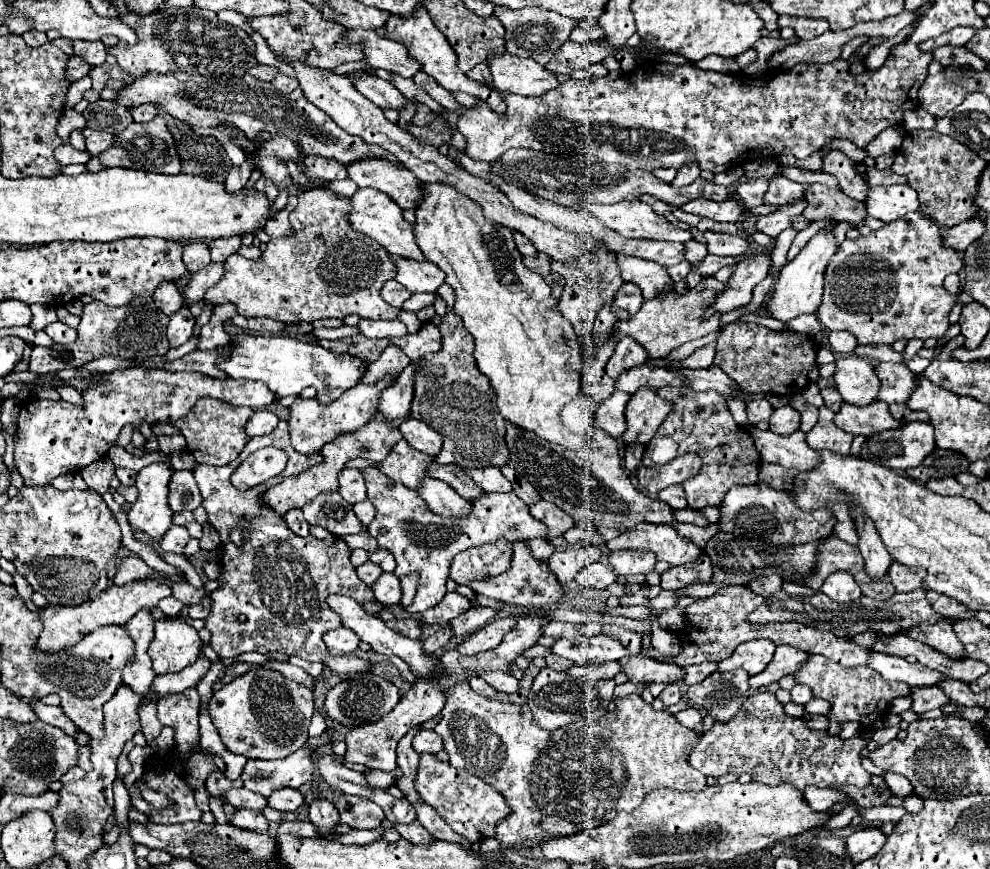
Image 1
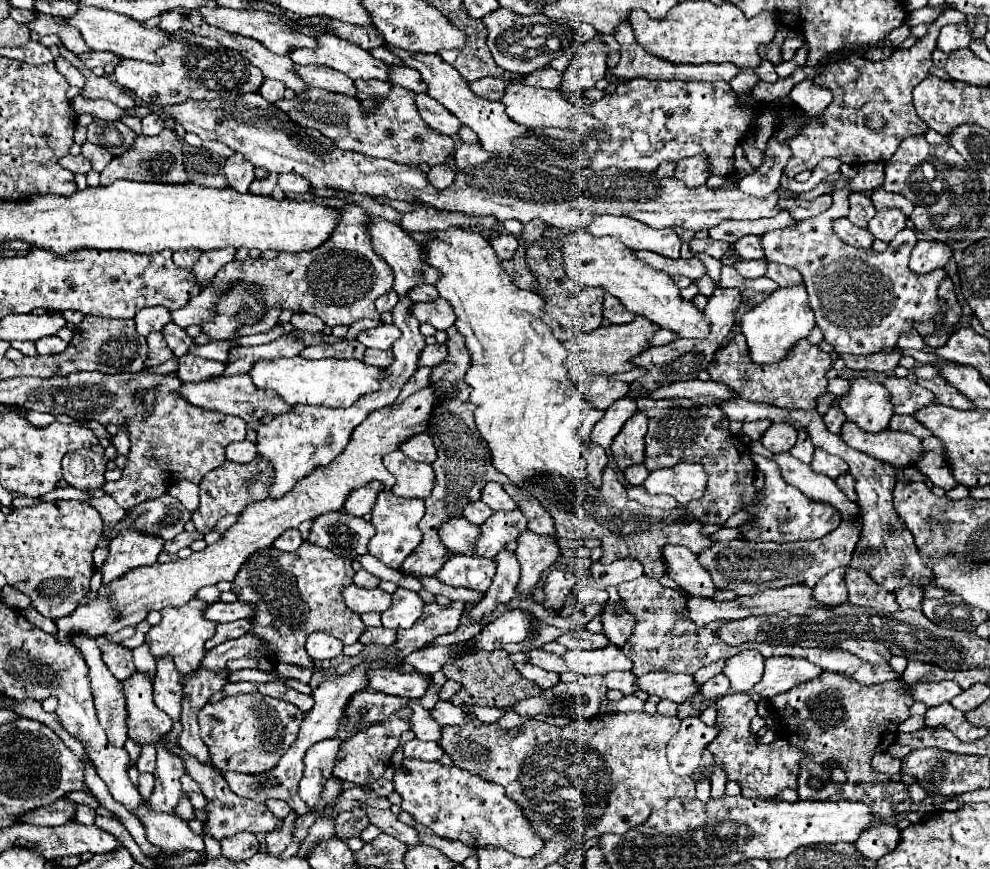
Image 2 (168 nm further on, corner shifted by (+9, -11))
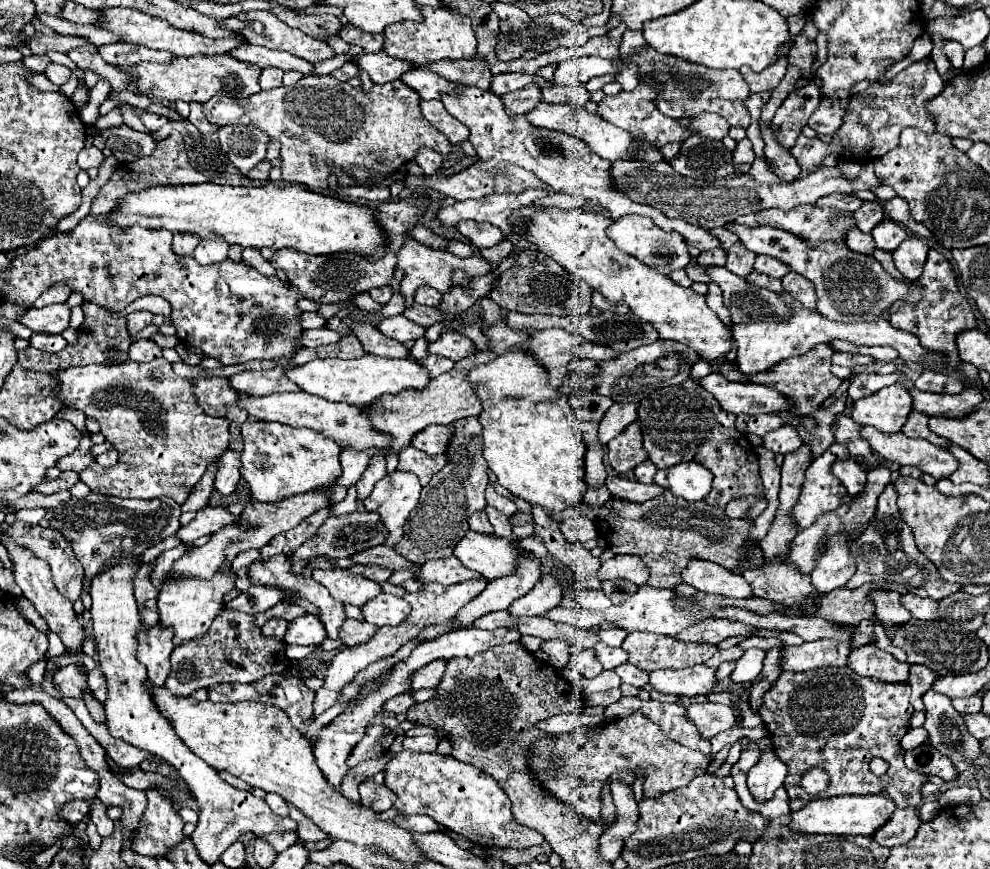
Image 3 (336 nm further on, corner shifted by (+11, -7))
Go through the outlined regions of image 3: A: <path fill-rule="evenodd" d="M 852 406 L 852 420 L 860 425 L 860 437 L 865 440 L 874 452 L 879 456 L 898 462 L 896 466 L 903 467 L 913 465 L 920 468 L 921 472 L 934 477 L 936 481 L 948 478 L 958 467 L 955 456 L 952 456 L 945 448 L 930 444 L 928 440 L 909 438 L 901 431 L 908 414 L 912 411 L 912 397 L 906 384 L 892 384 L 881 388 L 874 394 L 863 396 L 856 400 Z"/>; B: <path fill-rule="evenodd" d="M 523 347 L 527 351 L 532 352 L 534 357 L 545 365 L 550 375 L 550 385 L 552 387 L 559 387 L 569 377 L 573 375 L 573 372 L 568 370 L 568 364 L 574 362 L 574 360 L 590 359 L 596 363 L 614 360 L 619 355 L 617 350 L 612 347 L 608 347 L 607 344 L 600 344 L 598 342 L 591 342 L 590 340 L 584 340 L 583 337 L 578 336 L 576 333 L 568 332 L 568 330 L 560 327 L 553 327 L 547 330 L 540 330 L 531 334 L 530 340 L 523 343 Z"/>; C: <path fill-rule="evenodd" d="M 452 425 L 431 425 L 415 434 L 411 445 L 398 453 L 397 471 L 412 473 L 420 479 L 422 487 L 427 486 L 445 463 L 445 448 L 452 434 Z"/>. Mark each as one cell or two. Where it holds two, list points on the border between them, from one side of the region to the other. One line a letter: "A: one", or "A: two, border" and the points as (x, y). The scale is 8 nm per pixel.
A: two, border (861, 427), (863, 425), (872, 425), (883, 432), (901, 431)
B: one
C: two, border (410, 445), (433, 456), (444, 455)

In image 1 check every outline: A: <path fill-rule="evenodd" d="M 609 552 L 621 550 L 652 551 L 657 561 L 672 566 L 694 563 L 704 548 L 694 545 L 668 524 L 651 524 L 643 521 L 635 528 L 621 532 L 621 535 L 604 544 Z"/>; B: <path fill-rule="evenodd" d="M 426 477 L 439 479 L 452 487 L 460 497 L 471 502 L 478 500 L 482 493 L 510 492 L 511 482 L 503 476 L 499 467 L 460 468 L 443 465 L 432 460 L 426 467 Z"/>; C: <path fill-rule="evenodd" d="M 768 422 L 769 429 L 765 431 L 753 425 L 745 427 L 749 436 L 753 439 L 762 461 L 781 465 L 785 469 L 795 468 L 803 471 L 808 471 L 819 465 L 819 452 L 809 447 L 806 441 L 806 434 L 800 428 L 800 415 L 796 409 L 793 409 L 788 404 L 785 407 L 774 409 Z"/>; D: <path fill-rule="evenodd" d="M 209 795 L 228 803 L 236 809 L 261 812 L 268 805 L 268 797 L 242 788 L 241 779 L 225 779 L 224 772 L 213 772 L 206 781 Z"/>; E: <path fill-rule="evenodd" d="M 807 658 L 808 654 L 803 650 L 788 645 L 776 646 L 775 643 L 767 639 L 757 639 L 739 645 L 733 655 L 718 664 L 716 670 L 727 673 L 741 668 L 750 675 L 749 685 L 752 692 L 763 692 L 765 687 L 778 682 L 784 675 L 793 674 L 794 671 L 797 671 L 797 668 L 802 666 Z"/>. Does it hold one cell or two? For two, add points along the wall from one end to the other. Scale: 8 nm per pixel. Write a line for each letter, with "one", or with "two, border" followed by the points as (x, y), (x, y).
A: one
B: two, border (462, 468), (472, 480), (484, 491)
C: two, border (799, 428), (788, 434), (779, 434), (768, 429)
D: two, border (241, 788), (230, 788), (223, 795), (225, 802)
E: two, border (776, 646), (771, 660), (764, 669), (750, 676)

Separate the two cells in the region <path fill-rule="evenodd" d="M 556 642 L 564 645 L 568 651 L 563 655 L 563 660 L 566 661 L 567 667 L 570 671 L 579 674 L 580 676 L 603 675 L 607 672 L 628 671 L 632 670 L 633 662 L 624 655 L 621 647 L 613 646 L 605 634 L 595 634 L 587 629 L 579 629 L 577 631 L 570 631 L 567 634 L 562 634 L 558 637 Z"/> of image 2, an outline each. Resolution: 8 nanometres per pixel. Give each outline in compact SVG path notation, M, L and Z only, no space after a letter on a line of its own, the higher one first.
M579 629L575 632L570 631L567 634L562 634L562 636L557 638L556 642L570 650L599 650L611 645L610 640L607 639L605 634L595 634L587 629Z
M608 645L599 650L568 649L563 655L570 671L580 676L603 675L607 672L632 670L633 662L621 647Z

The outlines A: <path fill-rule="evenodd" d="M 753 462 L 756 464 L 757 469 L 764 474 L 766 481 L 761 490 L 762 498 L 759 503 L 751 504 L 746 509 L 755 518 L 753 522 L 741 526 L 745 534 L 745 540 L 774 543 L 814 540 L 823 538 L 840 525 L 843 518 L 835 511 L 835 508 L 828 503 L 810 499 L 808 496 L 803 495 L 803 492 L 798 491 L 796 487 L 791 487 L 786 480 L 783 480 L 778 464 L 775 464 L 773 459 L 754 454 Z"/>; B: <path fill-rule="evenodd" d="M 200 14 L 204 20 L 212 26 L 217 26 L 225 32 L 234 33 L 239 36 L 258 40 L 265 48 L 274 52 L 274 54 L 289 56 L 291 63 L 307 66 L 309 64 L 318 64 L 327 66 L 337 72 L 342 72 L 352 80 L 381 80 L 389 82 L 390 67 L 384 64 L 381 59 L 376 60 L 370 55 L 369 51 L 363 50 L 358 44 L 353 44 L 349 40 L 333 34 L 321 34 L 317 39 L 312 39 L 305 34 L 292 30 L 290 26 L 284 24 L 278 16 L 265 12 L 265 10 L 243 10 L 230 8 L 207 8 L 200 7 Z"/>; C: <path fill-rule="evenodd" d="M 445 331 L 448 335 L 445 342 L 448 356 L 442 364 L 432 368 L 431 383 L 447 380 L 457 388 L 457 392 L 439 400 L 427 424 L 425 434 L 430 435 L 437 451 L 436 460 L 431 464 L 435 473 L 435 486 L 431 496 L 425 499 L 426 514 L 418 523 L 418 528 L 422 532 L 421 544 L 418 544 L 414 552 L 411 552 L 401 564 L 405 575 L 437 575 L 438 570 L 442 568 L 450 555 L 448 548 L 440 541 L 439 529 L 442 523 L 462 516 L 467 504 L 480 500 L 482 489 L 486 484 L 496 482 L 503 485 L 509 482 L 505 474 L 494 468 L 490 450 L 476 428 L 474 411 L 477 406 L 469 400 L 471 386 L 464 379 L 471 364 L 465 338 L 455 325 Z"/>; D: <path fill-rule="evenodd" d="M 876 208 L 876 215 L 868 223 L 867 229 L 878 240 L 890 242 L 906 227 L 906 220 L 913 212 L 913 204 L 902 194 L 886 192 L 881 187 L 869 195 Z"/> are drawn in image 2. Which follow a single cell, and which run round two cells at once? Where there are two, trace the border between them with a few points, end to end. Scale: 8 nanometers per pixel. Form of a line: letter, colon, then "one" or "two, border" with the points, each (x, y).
A: one
B: two, border (316, 39), (316, 46), (314, 48), (294, 48), (287, 55)
C: one
D: two, border (877, 211), (896, 208), (901, 211), (906, 219)

